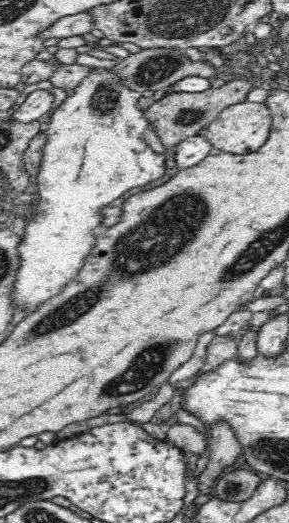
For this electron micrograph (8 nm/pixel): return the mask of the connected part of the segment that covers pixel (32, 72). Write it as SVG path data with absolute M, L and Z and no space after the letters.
M35 58L22 68L21 79L25 85L50 81L53 87L63 90L75 89L91 72L93 66L83 64L66 65L54 62L53 59L39 60Z

